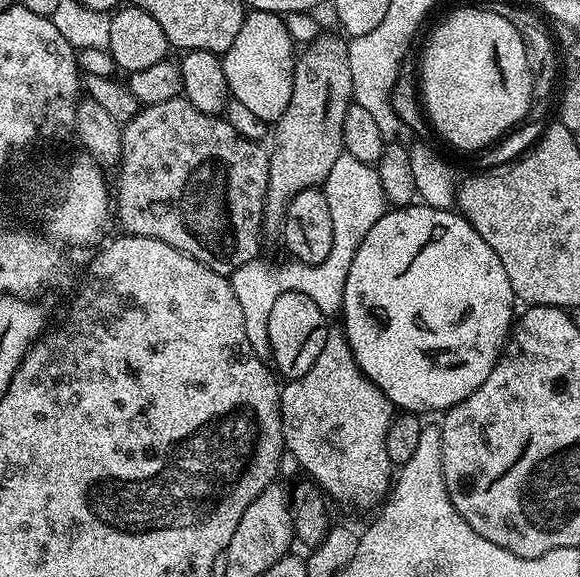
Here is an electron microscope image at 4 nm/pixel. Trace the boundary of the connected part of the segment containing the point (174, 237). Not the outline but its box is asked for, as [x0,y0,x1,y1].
[115,96,269,275]

